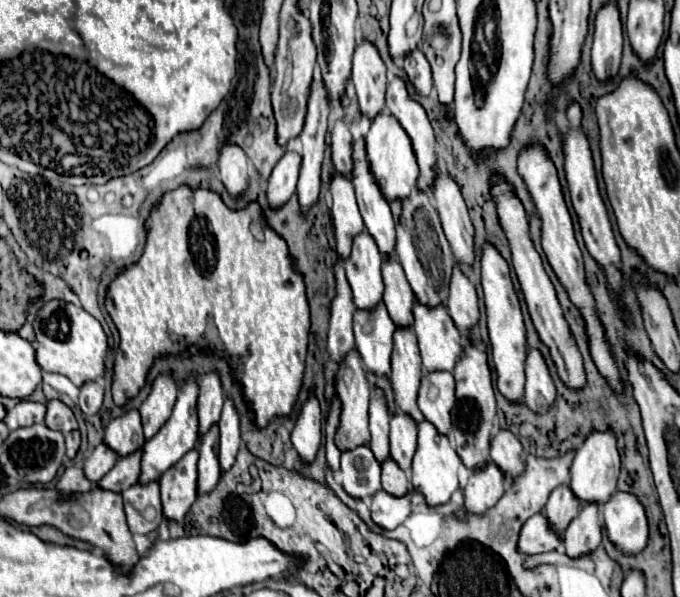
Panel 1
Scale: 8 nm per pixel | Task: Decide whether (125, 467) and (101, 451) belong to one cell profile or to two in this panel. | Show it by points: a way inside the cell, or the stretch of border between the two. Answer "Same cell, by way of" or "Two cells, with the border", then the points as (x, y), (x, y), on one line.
Two cells, with the border (97, 485), (97, 483), (116, 465), (116, 462), (118, 461), (119, 457)

